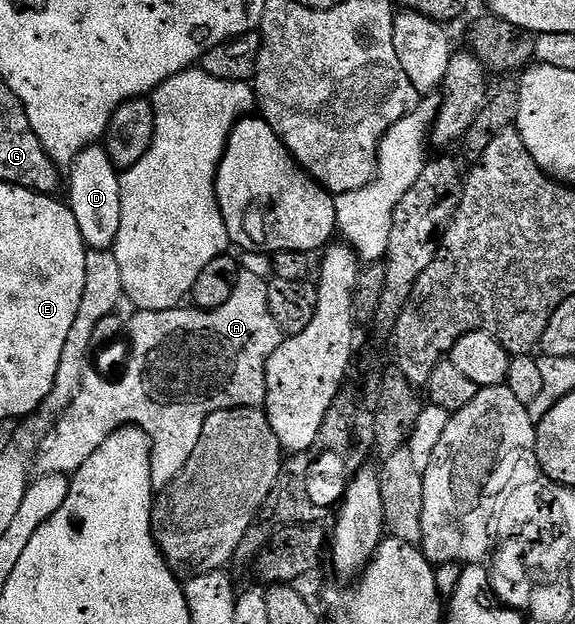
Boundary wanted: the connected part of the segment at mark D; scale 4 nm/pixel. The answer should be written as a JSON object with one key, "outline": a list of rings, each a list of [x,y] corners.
{"outline":[[[91,147],[80,153],[69,166],[70,198],[68,204],[80,227],[80,235],[90,249],[113,250],[120,231],[120,173],[110,162],[105,148]]]}

